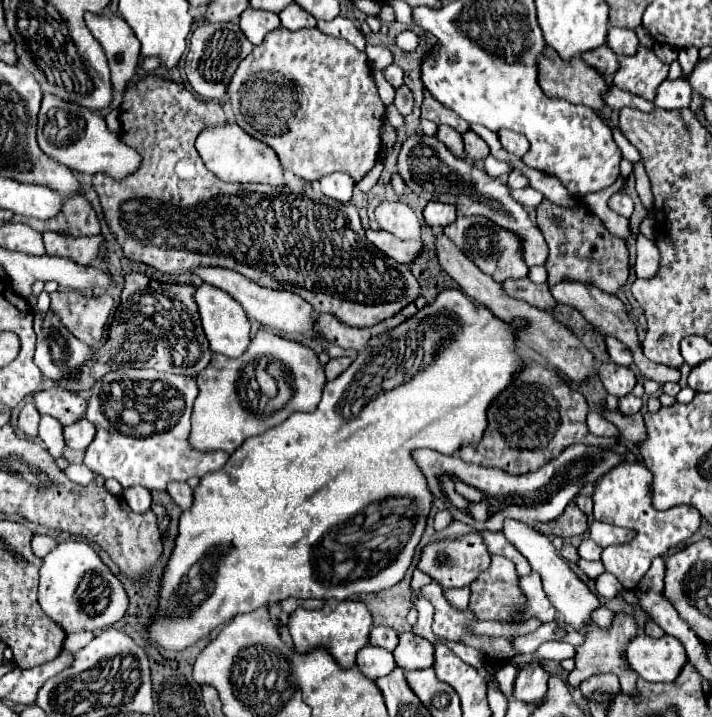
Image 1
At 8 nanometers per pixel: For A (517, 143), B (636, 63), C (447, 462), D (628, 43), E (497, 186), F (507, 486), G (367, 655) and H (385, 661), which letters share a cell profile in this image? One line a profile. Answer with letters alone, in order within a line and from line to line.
A
B
C F
D
E
G H

